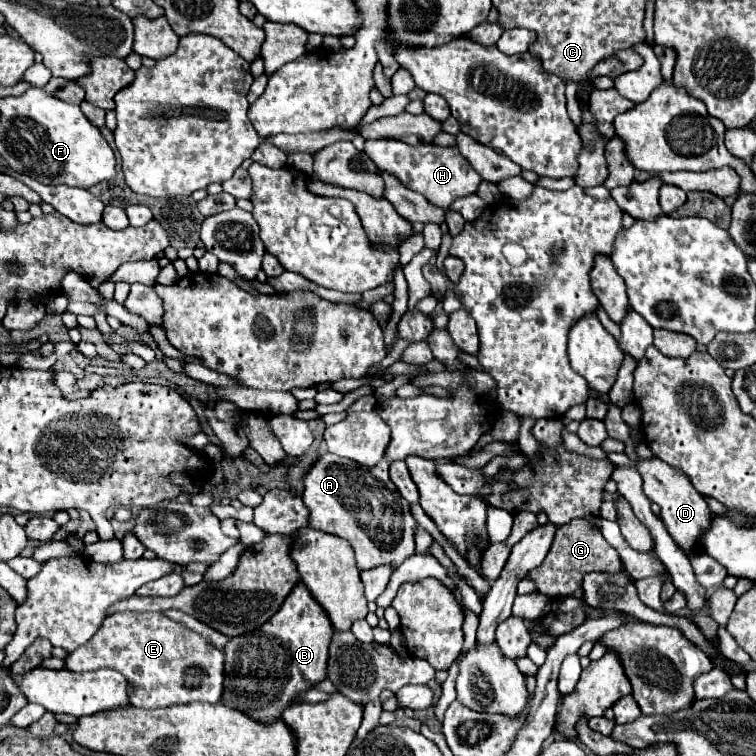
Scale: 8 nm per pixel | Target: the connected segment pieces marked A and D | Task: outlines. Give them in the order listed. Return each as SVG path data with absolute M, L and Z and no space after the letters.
M325 454L305 476L303 502L309 508L309 528L345 538L357 558L359 570L377 566L397 568L403 560L415 554L415 518L409 512L409 502L401 498L389 478L389 460L375 468L359 466L335 454Z
M609 453L607 457L615 465L633 465L639 468L639 472L643 476L643 492L647 494L647 498L651 502L659 504L659 508L661 508L659 518L663 520L669 536L675 540L675 544L687 556L691 556L693 550L695 550L695 544L699 542L699 538L703 536L703 532L709 530L709 526L713 522L713 512L709 510L707 500L691 486L691 482L687 480L687 476L685 474L679 474L677 470L671 470L671 466L667 466L659 458L631 462L625 453Z

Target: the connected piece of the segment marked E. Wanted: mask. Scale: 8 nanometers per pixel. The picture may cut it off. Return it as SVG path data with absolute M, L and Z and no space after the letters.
M117 612L107 616L91 642L69 654L67 668L73 672L113 668L125 674L129 680L131 706L145 710L171 706L175 702L219 702L223 694L223 652L207 642L201 634L189 630L185 624L169 620L161 612Z

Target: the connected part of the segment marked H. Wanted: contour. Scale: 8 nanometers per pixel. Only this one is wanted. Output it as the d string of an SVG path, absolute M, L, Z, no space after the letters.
M375 140L365 142L365 154L377 164L377 168L395 174L395 178L399 178L405 186L423 194L431 204L443 210L447 210L453 200L475 194L483 180L475 170L471 170L471 164L455 148L439 148L433 144L407 146L405 142Z

